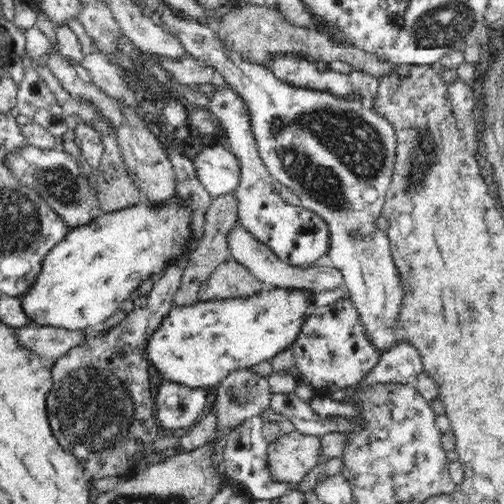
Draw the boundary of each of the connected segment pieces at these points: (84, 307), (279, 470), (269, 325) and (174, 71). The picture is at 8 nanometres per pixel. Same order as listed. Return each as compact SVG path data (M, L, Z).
M175 195L164 202L147 202L143 199L138 204L132 204L126 208L121 208L120 210L112 211L110 213L98 213L95 217L89 221L88 224L75 227L73 230L67 234L66 238L62 240L59 244L56 244L55 248L52 248L47 254L47 258L44 259L44 264L42 267L42 272L36 280L35 285L31 288L30 292L26 296L22 296L22 302L26 312L33 316L36 325L50 324L52 326L62 326L64 328L89 328L94 327L99 329L102 322L107 318L110 318L115 312L120 310L122 303L125 300L132 298L133 294L136 292L138 286L144 282L144 280L158 280L165 272L176 263L180 261L186 261L189 259L191 252L198 248L200 244L200 239L195 236L193 214L195 210L191 204L188 204L185 200L182 200L179 196Z
M297 430L280 434L279 438L267 444L267 464L270 479L275 484L296 486L309 474L320 460L320 440L316 436L300 434Z
M274 286L272 290L264 290L254 292L250 296L236 296L234 298L222 298L218 300L200 301L185 307L173 307L170 314L166 316L162 326L156 331L156 334L150 339L148 345L149 357L153 366L157 366L157 370L163 372L162 378L165 380L170 380L174 382L179 382L180 384L185 384L186 386L200 386L202 388L209 388L222 382L231 372L238 369L248 369L261 362L271 361L273 358L280 354L282 351L290 348L294 341L301 334L303 328L306 324L307 318L310 316L311 312L314 310L315 306L315 292L309 290L309 288L284 288L283 286Z
M160 56L160 62L182 85L208 84L221 81L217 68L202 64L192 56L183 61L170 61L167 57Z

